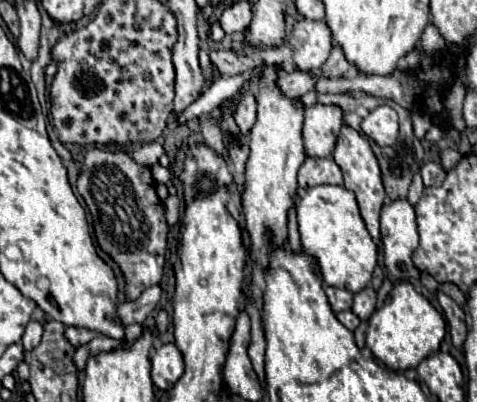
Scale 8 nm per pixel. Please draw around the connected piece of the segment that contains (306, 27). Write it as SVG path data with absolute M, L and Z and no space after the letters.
M306 18L298 20L288 44L294 52L296 66L300 70L316 72L326 62L332 50L330 28L324 22L314 22Z

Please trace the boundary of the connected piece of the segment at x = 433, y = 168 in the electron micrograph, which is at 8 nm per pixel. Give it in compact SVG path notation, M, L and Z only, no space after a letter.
M429 162L420 169L425 187L440 186L446 178L445 171L436 162Z

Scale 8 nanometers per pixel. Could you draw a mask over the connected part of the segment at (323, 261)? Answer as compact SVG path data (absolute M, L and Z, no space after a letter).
M314 186L298 200L296 214L302 250L316 258L322 280L328 286L344 288L352 294L366 288L378 262L378 248L366 230L354 194L344 186Z

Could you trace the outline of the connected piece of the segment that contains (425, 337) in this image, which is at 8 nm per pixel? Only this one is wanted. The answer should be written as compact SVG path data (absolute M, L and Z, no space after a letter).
M398 282L394 284L384 306L370 316L366 346L386 368L408 370L416 368L424 358L438 352L444 334L446 322L440 312L422 294L418 294L410 282Z

